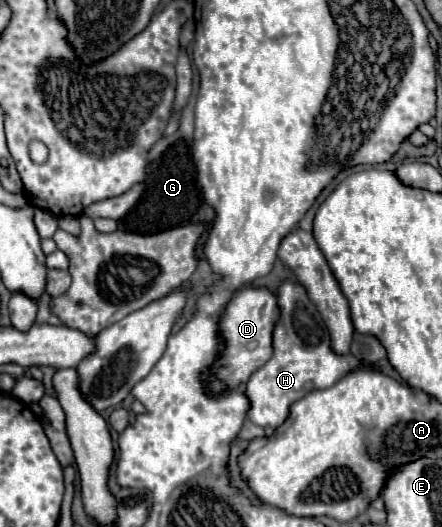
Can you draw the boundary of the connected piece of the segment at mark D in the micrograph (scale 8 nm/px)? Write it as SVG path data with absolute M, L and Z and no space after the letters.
M243 287L227 305L221 315L221 337L225 339L225 351L217 359L213 373L223 381L225 387L235 389L245 385L253 371L263 367L273 355L273 329L279 319L279 303L275 293L267 287Z

